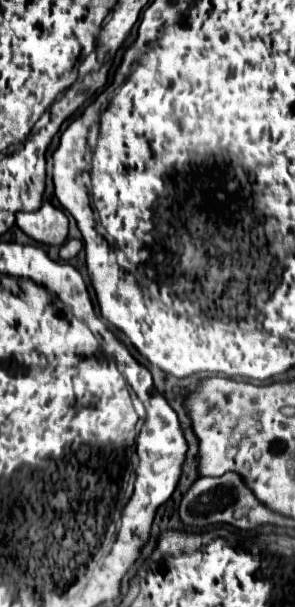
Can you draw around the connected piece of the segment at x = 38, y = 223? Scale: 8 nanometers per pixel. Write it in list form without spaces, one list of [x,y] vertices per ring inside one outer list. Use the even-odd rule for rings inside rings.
[[[44,202],[36,212],[18,212],[16,224],[24,234],[48,246],[60,246],[68,236],[66,214],[48,202]]]

